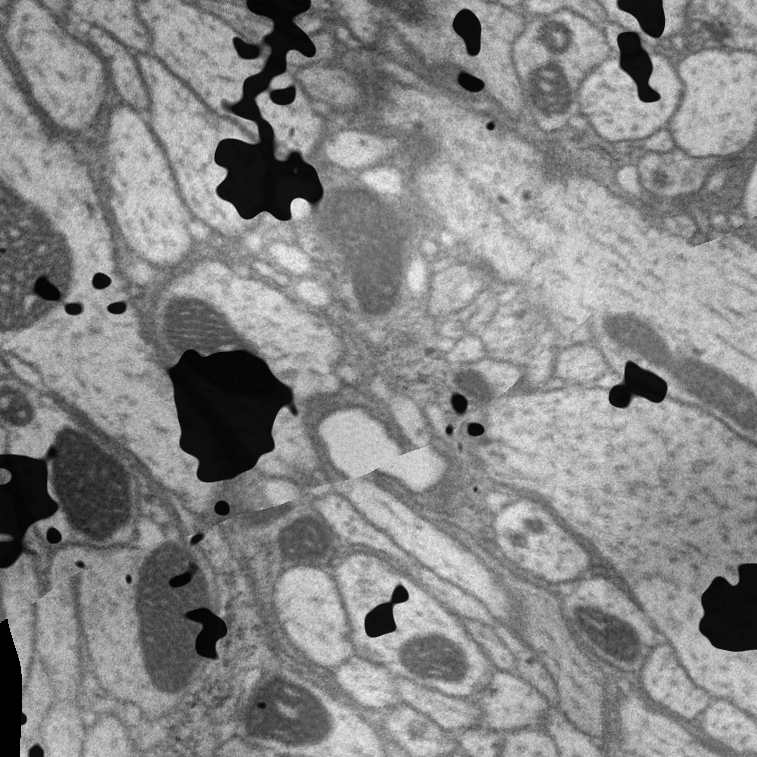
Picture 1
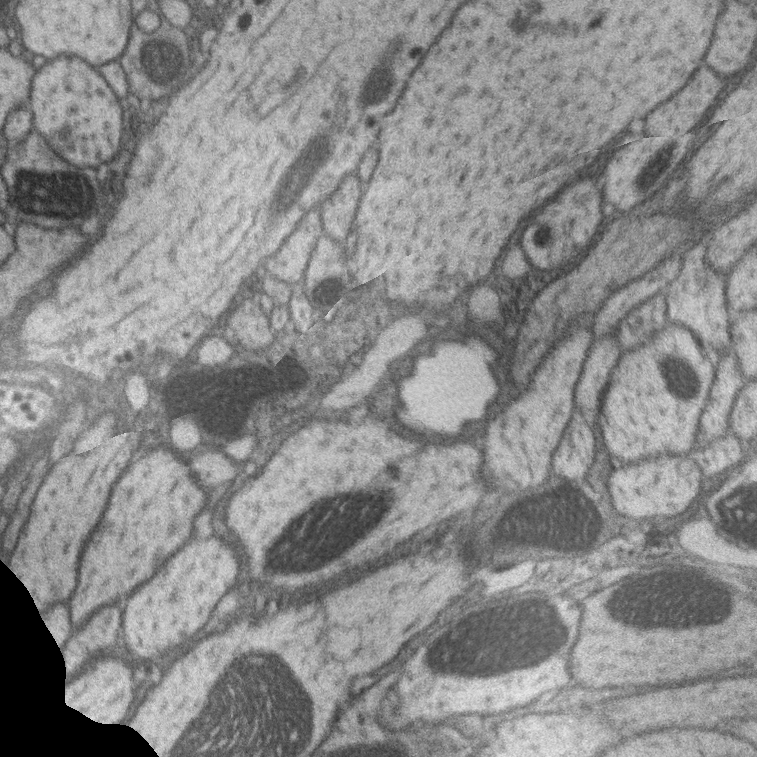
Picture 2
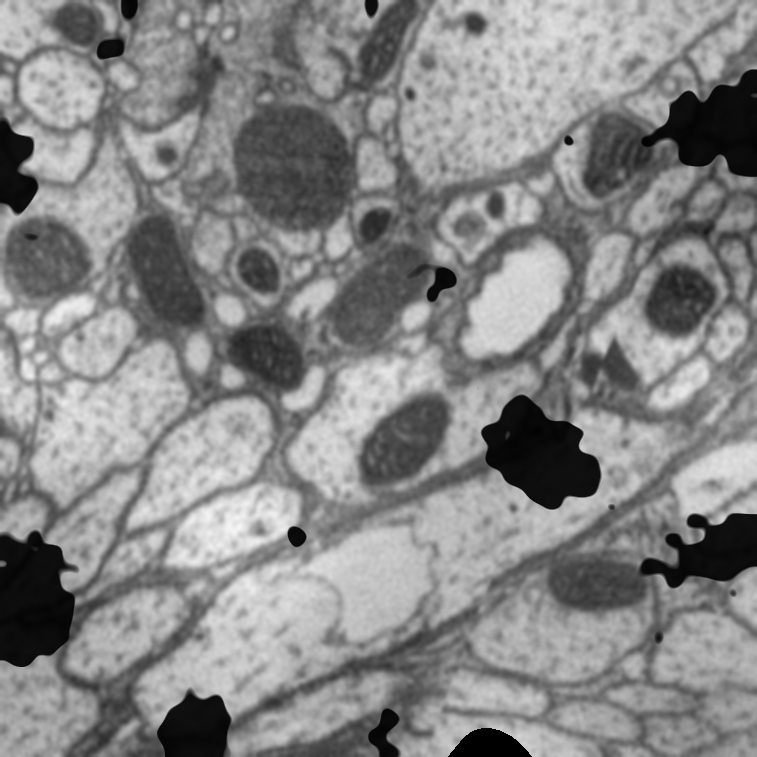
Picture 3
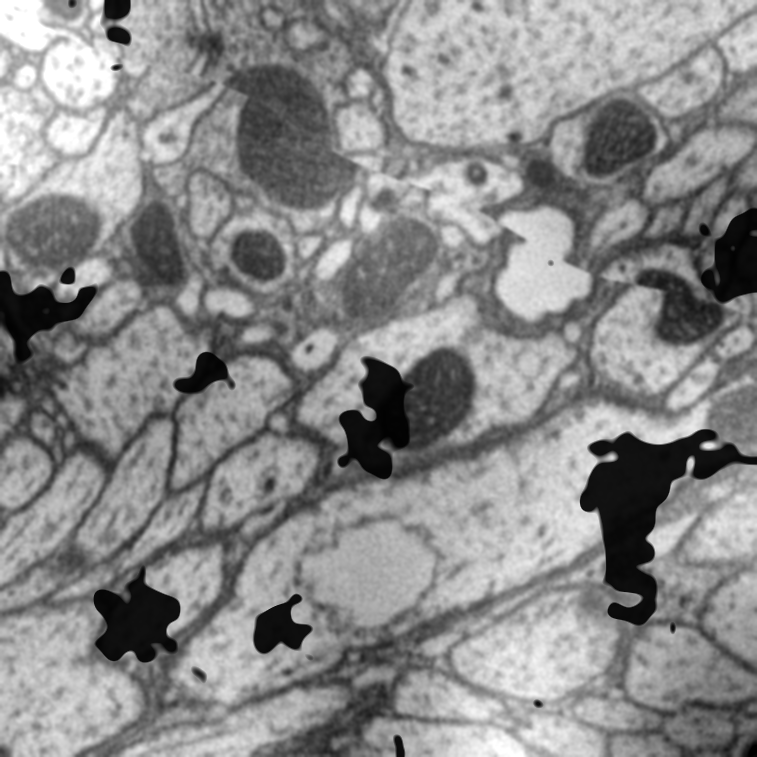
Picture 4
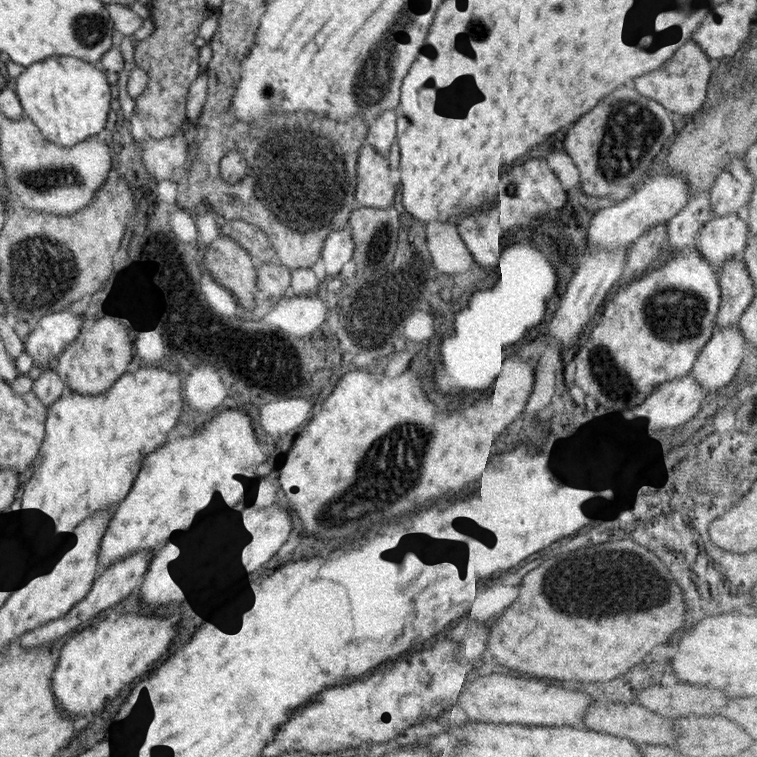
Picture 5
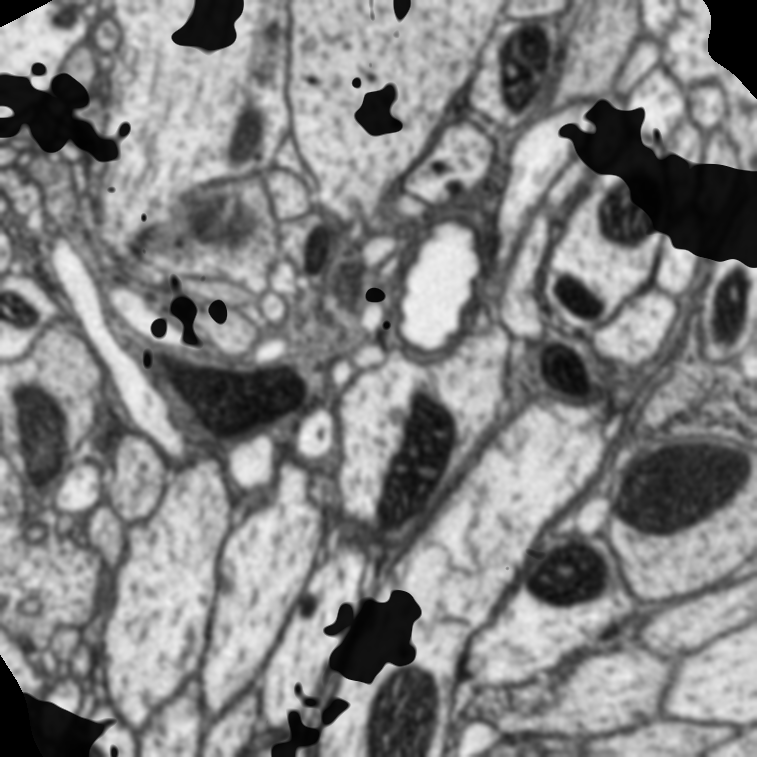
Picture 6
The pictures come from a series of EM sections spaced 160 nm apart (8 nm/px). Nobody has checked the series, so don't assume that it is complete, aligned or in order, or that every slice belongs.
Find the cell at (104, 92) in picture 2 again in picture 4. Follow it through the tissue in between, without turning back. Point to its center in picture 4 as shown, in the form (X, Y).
(83, 75)

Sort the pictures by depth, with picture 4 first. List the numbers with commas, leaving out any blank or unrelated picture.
4, 3, 5, 6, 1, 2

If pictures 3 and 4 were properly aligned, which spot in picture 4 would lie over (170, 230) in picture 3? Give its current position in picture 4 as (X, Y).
(172, 215)

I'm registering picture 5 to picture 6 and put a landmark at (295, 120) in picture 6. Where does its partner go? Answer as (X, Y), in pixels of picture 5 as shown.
(405, 117)

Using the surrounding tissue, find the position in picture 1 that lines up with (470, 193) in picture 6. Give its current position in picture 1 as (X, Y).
(504, 532)

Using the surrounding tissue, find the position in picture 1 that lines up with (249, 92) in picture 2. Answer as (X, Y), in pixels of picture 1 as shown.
(635, 273)

